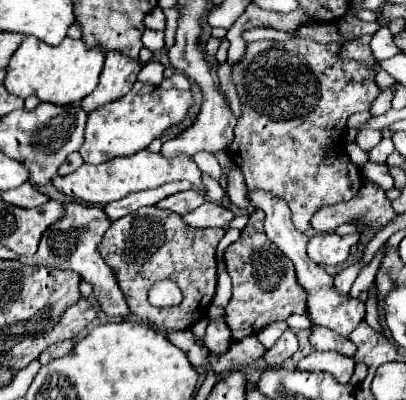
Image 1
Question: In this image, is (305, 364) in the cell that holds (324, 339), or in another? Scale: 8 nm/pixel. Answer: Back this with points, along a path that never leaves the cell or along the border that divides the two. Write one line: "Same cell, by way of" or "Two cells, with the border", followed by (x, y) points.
Two cells, with the border (314, 350), (321, 352), (333, 351), (341, 353), (342, 355), (353, 357)

